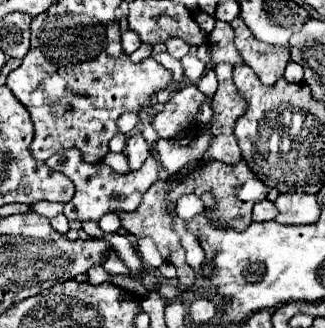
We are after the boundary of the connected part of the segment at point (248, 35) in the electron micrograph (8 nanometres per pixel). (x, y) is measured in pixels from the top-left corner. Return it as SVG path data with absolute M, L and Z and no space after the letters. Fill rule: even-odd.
M236 17L232 23L232 29L236 33L234 45L240 51L244 63L254 69L262 85L274 85L282 75L290 61L290 47L288 45L268 45L258 41L252 31L246 27L246 23Z

